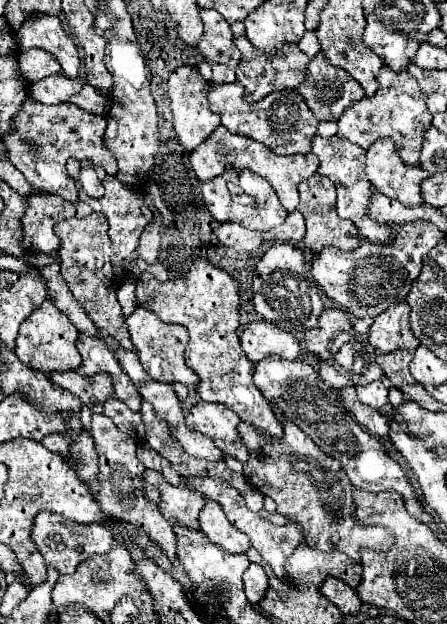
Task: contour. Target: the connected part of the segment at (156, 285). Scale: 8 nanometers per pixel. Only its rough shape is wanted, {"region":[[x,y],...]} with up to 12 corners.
{"region":[[181,256],[167,282],[143,272],[139,306],[183,324],[201,400],[267,442],[283,426],[239,346],[237,282]]}

